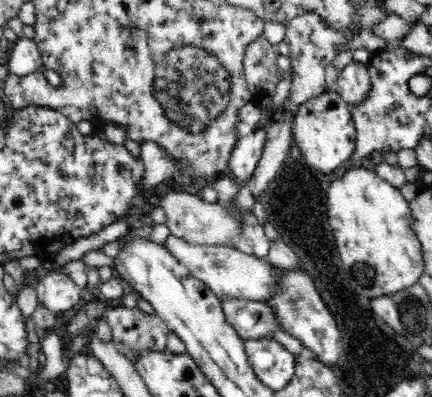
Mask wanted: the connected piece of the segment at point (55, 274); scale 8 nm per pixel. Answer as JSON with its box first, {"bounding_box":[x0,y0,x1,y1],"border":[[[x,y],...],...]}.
{"bounding_box":[34,268,81,314],"border":[[[56,268],[34,284],[37,297],[53,313],[62,314],[73,308],[81,299],[81,288],[65,274],[63,268]]]}

